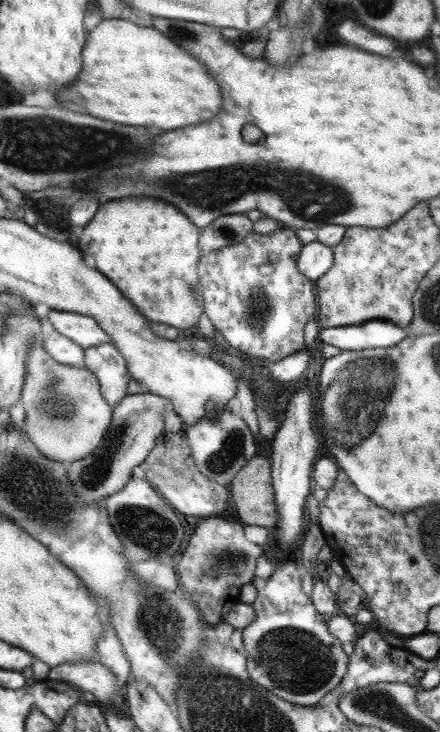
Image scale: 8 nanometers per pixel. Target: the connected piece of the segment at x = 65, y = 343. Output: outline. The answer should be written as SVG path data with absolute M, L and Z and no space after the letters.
M52 331L42 341L42 349L59 364L67 367L84 368L84 349L77 346L72 340Z

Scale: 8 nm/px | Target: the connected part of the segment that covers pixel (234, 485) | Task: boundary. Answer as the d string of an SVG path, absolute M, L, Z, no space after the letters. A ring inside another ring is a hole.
M253 458L235 474L232 483L227 485L229 496L235 506L241 525L257 525L274 528L275 516L274 491L269 468L265 470L265 460Z

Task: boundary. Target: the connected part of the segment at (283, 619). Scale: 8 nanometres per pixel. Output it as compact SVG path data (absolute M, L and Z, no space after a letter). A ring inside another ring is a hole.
M295 564L277 565L271 578L253 580L256 597L252 604L257 606L252 607L256 617L241 632L242 653L251 682L288 703L310 707L339 684L347 668L348 656L343 653L341 643L327 632L326 622L322 621L321 613L315 610L310 598L301 592L301 580L301 571L296 569Z

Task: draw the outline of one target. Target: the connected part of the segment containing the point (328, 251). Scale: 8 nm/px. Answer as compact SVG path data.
M313 241L303 244L296 260L298 271L310 281L321 278L332 265L332 248Z

